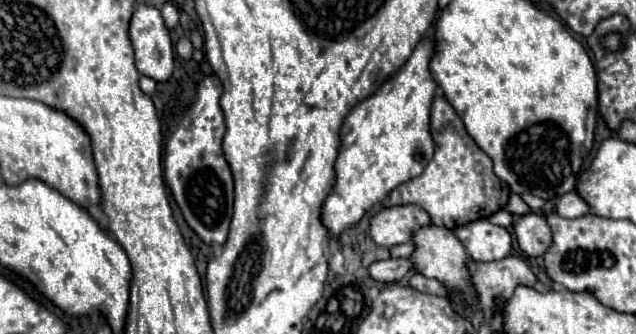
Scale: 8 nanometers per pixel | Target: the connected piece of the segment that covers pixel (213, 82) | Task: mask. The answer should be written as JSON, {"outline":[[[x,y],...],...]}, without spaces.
{"outline":[[[207,76],[199,82],[191,112],[181,118],[177,130],[169,136],[163,160],[165,182],[169,184],[171,194],[183,212],[183,218],[191,230],[209,246],[221,246],[227,240],[233,202],[233,176],[221,148],[225,134],[225,118],[219,106],[221,94],[223,86],[217,76]]]}

